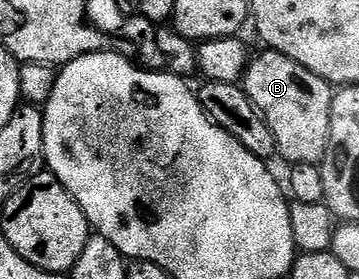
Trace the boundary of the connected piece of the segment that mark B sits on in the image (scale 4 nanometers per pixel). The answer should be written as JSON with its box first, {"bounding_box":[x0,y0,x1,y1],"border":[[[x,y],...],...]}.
{"bounding_box":[242,49,334,164],"border":[[[261,49],[261,54],[251,59],[242,77],[248,98],[256,105],[274,132],[276,153],[288,164],[318,164],[324,158],[330,136],[330,108],[334,87],[332,83],[314,76],[302,64],[282,56],[282,52]]]}

